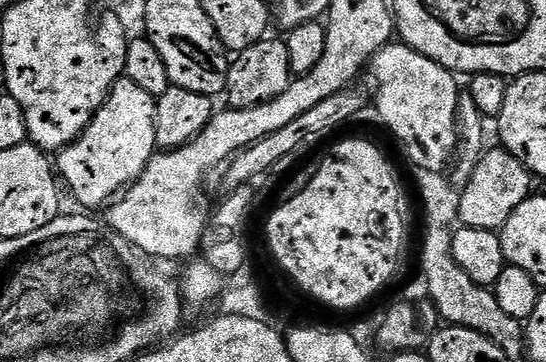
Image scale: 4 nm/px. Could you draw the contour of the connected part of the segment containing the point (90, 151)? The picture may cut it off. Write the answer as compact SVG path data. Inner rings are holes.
M120 78L114 82L110 96L103 101L82 136L57 152L57 174L65 190L67 187L74 194L75 201L82 206L79 208L105 208L119 192L138 180L158 147L157 108L155 96L144 93L144 89L138 88L132 80Z

